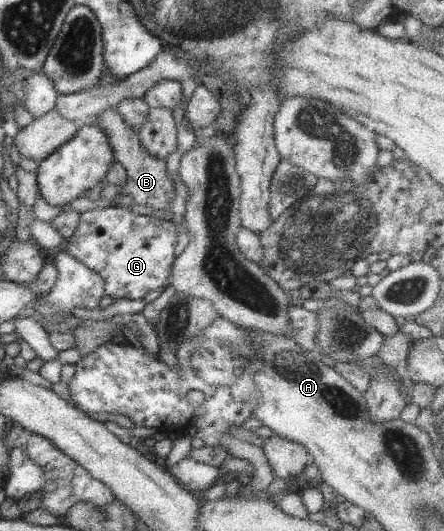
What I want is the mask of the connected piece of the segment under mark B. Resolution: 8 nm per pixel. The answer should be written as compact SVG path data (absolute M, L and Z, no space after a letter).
M110 106L106 110L102 110L98 116L95 117L93 123L98 130L101 130L107 136L107 143L113 152L113 159L115 162L119 163L124 170L126 170L126 182L122 187L120 187L120 193L126 194L134 201L134 205L145 205L155 210L168 210L168 202L174 198L172 179L167 174L165 169L165 161L162 159L157 159L156 157L151 157L146 149L141 145L139 141L139 136L135 131L133 131L122 116L116 112L116 106Z

